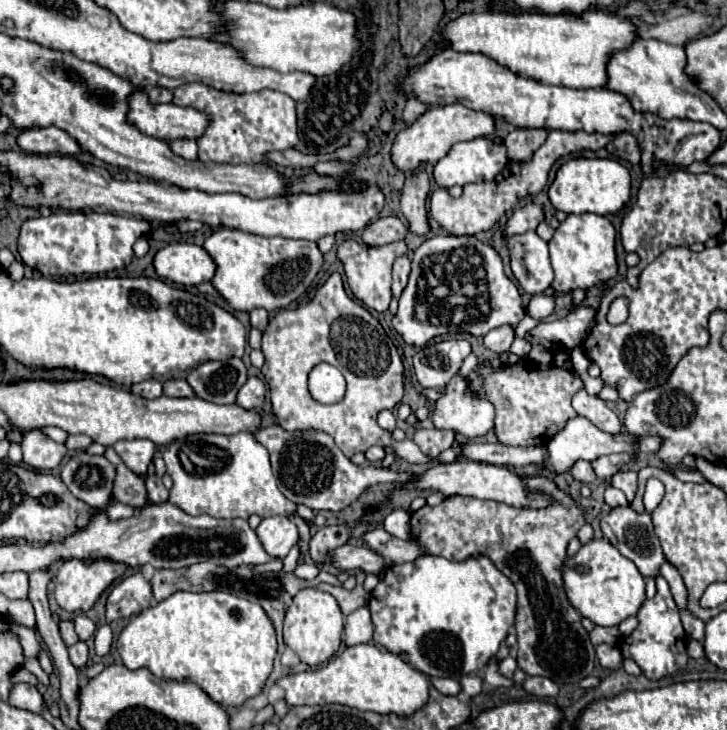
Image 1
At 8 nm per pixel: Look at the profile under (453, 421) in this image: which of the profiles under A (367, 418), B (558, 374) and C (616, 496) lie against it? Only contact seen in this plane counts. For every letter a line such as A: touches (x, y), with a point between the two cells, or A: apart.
A: apart
B: touches (482, 397)
C: apart

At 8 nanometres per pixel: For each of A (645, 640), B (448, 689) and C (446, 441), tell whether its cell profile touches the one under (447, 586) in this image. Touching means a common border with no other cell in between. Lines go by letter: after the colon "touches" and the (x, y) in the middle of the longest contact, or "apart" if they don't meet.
A: apart
B: touches (445, 677)
C: apart

